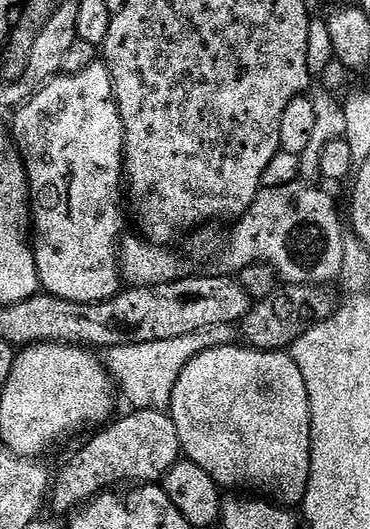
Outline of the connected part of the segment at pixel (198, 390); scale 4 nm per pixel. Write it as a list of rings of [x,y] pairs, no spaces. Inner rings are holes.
[[[247,346],[236,347],[206,350],[182,370],[170,409],[181,453],[202,466],[221,489],[247,490],[281,506],[299,505],[308,489],[312,461],[312,413],[308,411],[306,382],[287,351],[258,352]]]

